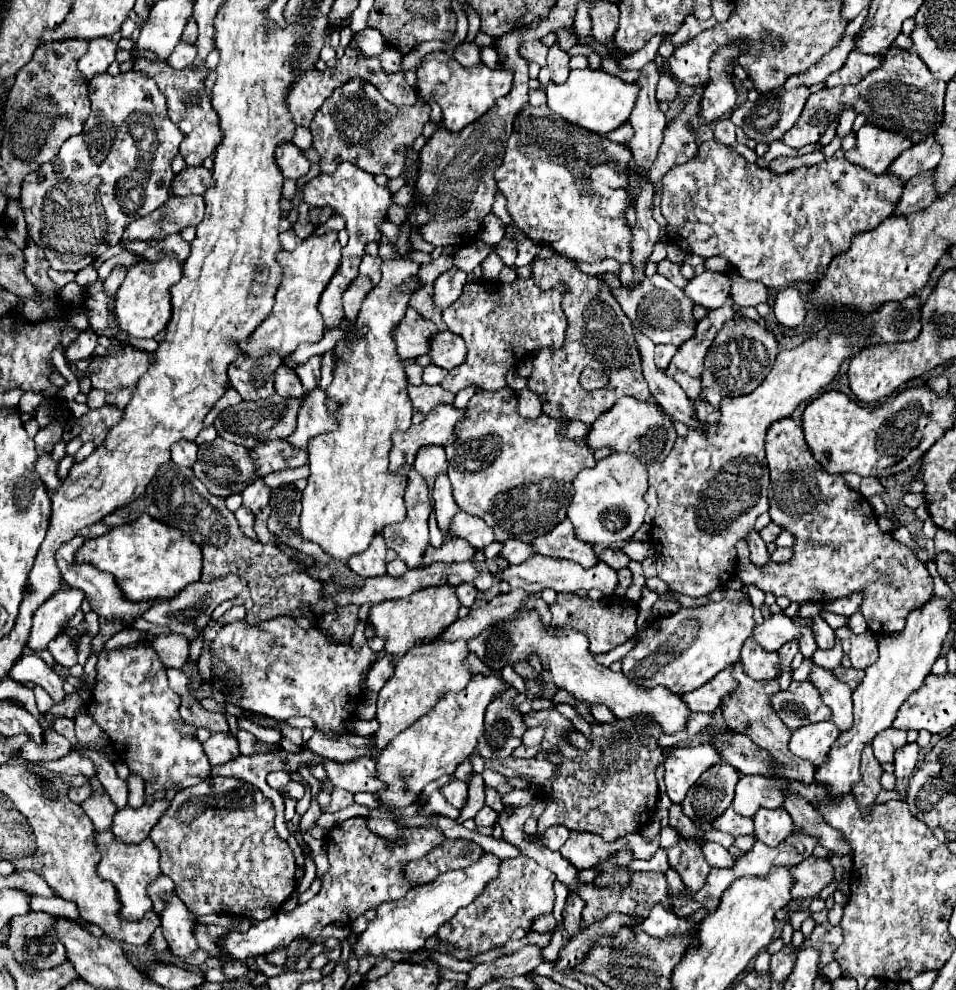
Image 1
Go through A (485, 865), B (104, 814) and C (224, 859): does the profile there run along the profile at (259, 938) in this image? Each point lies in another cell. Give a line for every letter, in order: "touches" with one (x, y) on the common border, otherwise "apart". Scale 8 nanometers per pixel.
A: touches (394, 899)
B: apart
C: touches (268, 917)

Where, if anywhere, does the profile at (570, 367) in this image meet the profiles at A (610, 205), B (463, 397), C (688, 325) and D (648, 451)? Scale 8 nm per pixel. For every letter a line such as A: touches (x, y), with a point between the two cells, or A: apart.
A: touches (563, 254)
B: apart
C: touches (623, 311)
D: touches (618, 400)

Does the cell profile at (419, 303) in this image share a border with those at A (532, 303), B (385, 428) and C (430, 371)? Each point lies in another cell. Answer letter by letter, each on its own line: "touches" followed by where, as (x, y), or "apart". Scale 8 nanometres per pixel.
A: touches (444, 321)
B: touches (411, 294)
C: apart

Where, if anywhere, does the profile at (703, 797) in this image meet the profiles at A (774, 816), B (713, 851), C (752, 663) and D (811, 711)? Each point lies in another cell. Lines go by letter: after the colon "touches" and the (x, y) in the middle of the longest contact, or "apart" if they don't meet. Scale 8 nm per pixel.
A: apart
B: apart
C: apart
D: apart

